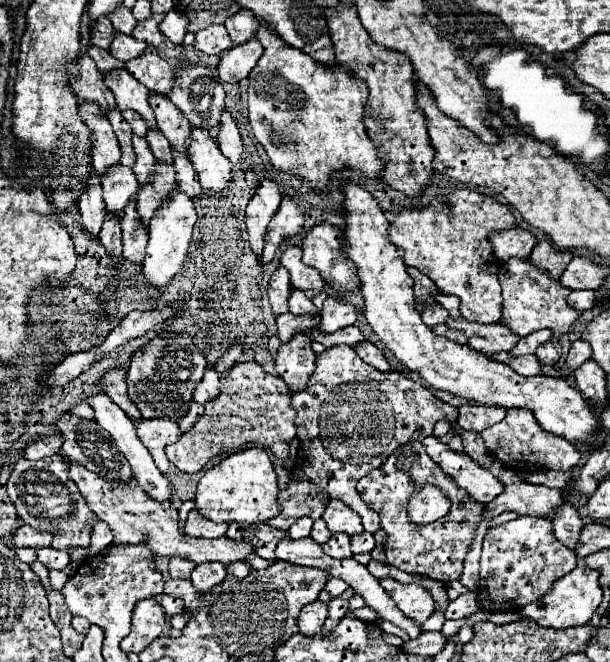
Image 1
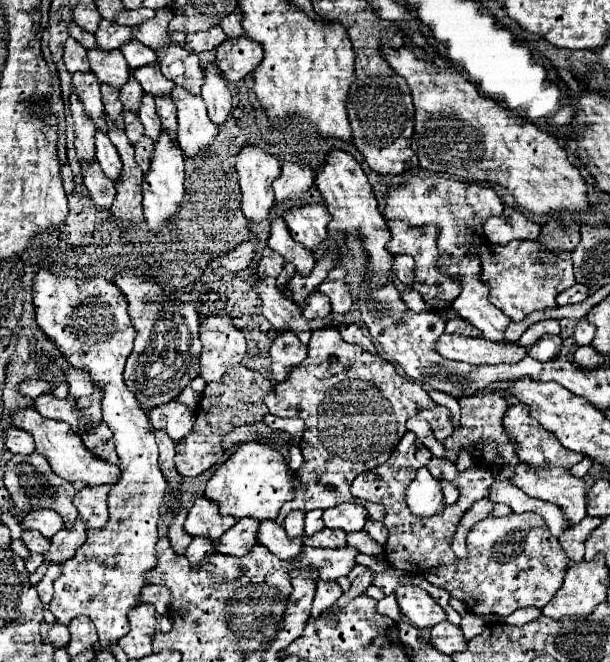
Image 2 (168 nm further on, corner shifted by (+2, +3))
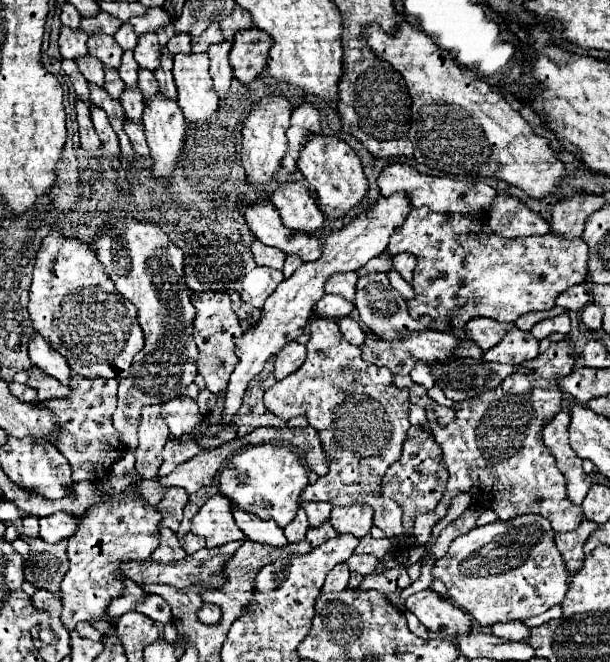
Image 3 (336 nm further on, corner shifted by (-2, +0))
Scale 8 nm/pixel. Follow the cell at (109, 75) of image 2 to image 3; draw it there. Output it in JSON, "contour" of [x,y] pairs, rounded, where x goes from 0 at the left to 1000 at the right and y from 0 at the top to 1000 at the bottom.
{"contour":[[[172,50],[149,53],[143,62],[143,74],[152,86],[159,86],[166,95],[172,95],[179,101],[195,101],[195,95],[198,95],[202,74],[195,74],[192,62],[182,53],[172,53]]]}

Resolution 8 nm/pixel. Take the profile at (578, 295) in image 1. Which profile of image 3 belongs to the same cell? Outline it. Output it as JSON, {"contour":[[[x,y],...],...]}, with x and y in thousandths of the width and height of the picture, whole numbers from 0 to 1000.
{"contour":[[[952,427],[952,431],[943,431],[930,440],[923,440],[913,452],[910,452],[910,461],[930,467],[930,470],[952,470],[959,461],[966,458],[966,440],[962,440],[962,431]]]}

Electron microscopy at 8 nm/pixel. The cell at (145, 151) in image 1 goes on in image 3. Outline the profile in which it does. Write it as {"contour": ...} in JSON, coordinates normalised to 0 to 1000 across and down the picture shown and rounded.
{"contour":[[[205,131],[202,134],[202,147],[195,147],[202,165],[205,165],[205,174],[208,180],[221,183],[221,186],[231,186],[231,171],[234,171],[234,144],[231,144],[231,134],[228,131]]]}

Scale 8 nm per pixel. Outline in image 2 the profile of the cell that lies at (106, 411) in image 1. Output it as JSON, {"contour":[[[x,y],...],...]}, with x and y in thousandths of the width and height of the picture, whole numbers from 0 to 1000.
{"contour":[[[116,556],[110,562],[110,580],[113,580],[116,601],[123,601],[123,604],[130,604],[136,598],[149,598],[149,589],[156,589],[146,565],[139,565],[136,559],[126,559],[126,556]]]}

